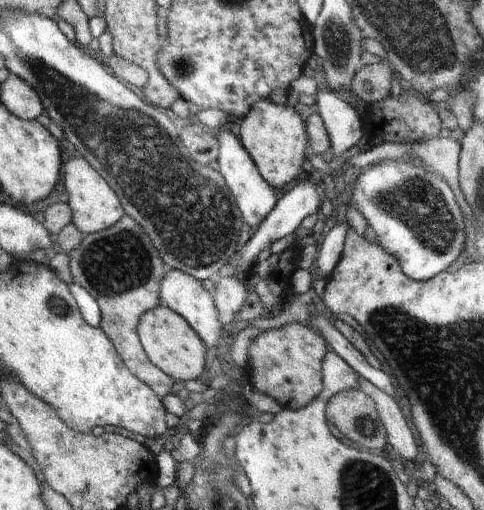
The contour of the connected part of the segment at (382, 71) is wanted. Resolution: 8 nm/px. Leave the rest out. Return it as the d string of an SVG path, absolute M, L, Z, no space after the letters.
M386 61L359 68L352 80L352 91L367 104L385 100L390 95L393 70Z

